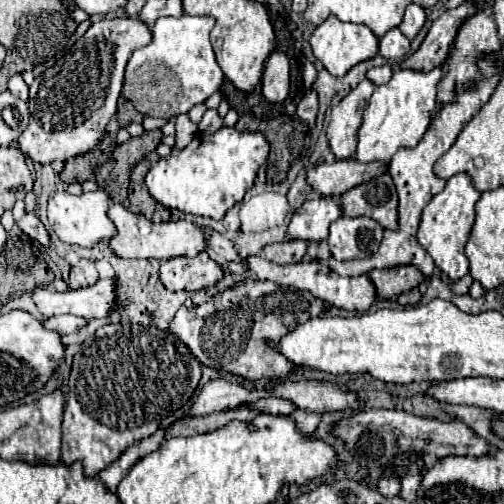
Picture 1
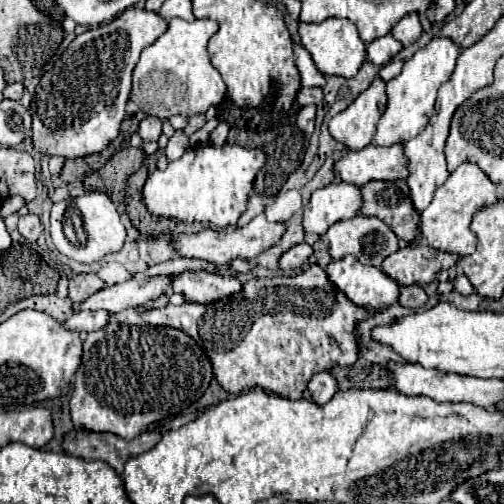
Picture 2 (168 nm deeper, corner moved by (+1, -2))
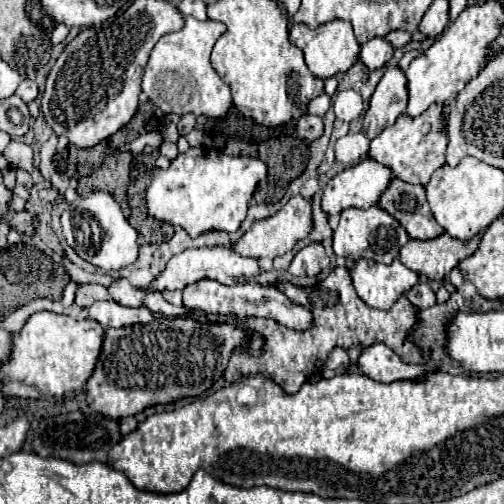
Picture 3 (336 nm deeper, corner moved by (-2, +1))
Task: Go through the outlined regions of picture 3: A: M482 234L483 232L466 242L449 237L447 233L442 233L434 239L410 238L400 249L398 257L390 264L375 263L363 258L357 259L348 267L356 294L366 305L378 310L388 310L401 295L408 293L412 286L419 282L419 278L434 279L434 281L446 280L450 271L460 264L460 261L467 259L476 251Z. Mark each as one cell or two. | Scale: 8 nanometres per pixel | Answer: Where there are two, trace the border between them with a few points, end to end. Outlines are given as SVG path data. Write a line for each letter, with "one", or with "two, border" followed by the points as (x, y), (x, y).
A: two, border (397, 257), (408, 267), (418, 278)

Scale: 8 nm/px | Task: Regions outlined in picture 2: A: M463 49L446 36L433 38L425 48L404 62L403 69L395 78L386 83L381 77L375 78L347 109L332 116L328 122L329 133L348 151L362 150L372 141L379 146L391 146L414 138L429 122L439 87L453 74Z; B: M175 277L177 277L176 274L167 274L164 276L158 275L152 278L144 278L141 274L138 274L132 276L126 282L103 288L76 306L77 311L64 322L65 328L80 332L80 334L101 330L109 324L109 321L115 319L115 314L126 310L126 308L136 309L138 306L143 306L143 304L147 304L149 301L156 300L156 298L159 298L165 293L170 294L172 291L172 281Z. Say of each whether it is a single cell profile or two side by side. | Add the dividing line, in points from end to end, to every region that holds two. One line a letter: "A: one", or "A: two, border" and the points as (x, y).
A: two, border (386, 83), (385, 94), (387, 98), (385, 100), (385, 107), (376, 124), (374, 140)
B: two, border (77, 309), (105, 310), (113, 315)

